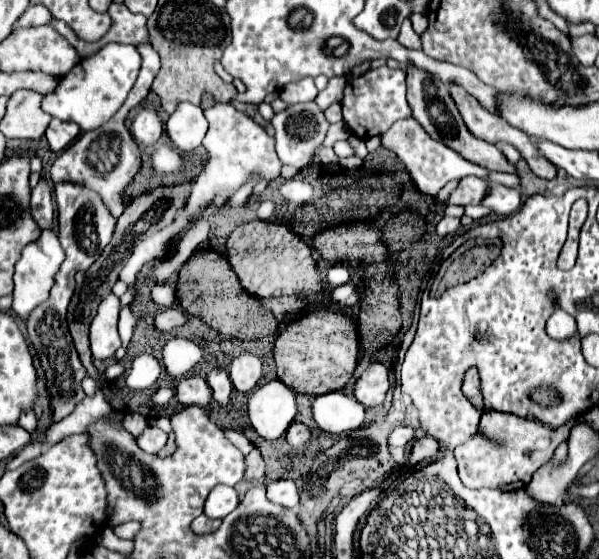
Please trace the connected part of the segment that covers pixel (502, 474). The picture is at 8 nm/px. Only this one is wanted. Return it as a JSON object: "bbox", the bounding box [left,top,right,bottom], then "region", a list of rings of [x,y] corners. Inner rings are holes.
{"bbox":[453,412,579,488],"region":[[[485,412],[479,422],[479,432],[471,436],[471,440],[459,444],[453,454],[459,466],[459,478],[467,488],[503,488],[511,484],[513,488],[525,488],[537,468],[541,468],[553,456],[556,448],[569,438],[569,432],[573,426],[579,424],[579,418],[571,418],[571,422],[565,422],[561,428],[549,428],[537,420],[525,420],[515,414],[501,414],[501,412]]]}

